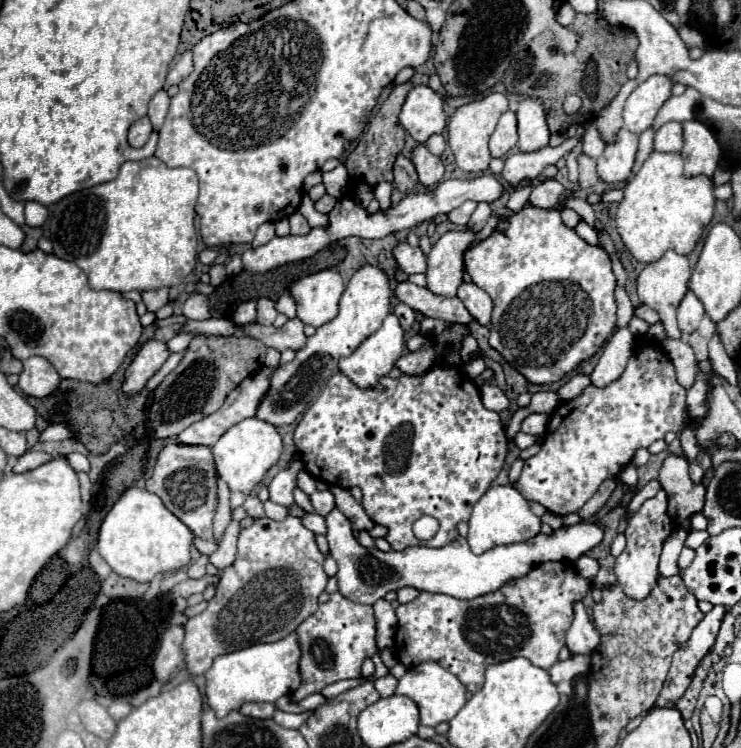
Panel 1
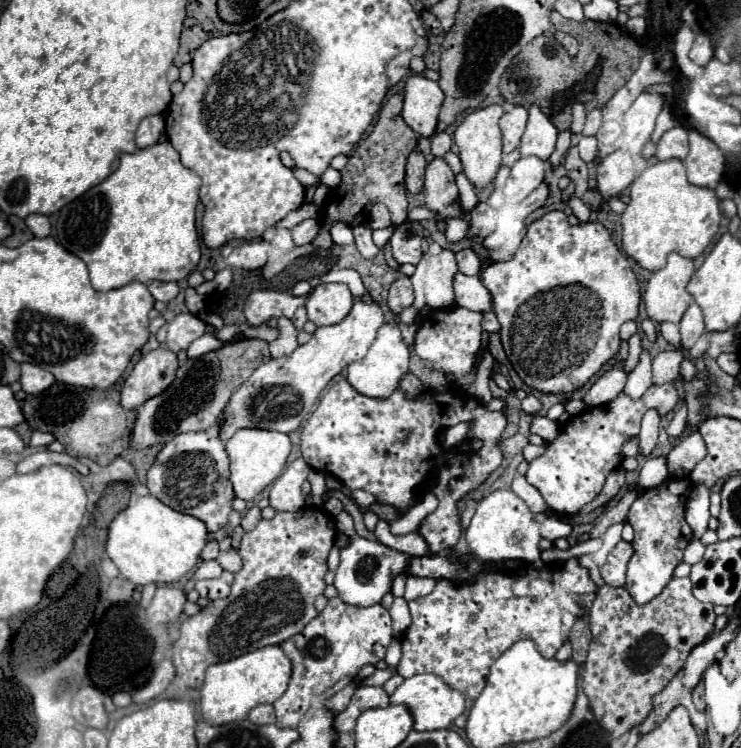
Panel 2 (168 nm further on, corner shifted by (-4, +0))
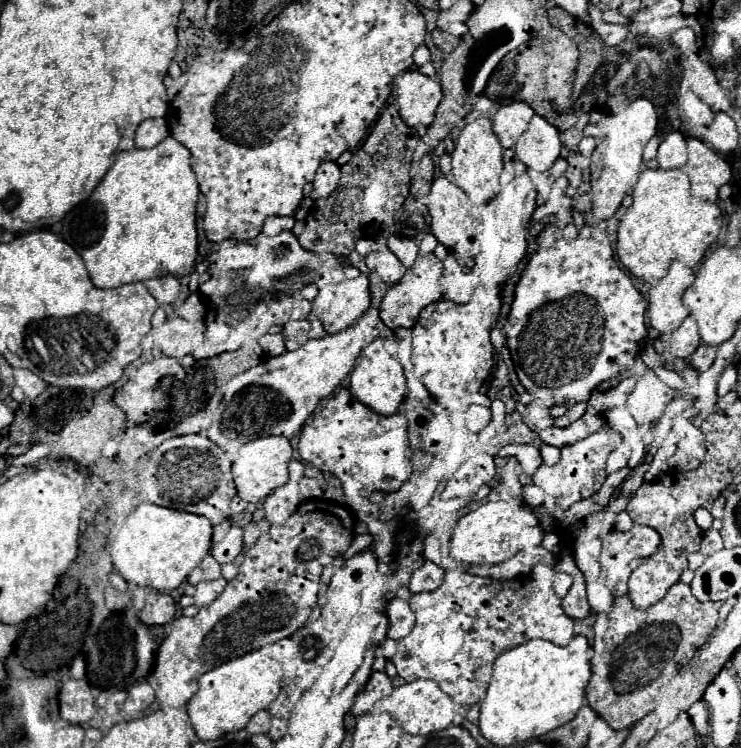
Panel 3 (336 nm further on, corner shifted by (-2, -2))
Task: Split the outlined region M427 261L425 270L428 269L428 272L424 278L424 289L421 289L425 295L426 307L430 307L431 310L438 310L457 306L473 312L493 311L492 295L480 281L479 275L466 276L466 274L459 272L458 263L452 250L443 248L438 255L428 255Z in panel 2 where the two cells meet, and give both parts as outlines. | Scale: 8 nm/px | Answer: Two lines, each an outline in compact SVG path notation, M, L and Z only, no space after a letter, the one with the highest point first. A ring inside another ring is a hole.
M443 248L438 255L428 255L424 278L425 306L438 310L455 306L454 278L459 268L452 250Z
M458 272L454 278L455 306L467 308L473 312L493 311L492 295L480 281L479 275L466 276Z

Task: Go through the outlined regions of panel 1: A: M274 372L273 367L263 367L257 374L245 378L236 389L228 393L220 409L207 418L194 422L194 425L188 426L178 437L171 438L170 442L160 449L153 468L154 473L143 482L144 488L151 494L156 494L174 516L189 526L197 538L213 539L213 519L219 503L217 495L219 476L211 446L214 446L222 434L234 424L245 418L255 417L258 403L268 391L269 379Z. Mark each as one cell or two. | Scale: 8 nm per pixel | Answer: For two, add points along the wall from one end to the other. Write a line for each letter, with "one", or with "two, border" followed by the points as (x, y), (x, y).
A: two, border (176, 438), (178, 441), (185, 443), (207, 445), (210, 447)

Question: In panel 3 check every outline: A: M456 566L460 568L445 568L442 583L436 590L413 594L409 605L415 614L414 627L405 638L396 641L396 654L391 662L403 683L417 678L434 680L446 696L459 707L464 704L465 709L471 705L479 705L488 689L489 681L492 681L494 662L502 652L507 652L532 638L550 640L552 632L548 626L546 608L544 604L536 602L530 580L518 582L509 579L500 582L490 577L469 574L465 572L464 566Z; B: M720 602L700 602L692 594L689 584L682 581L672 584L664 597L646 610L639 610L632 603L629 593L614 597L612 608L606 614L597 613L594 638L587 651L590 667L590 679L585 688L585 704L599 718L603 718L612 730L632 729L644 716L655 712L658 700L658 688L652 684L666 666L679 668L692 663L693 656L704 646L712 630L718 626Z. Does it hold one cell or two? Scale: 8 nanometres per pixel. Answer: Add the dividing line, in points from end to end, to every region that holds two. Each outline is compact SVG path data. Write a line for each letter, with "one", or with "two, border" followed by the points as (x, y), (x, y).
A: one
B: one

